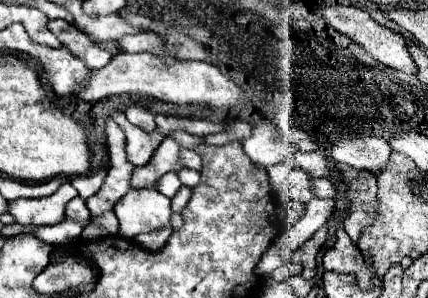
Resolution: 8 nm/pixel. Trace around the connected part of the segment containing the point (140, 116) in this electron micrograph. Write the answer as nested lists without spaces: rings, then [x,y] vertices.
[[[136,104],[136,106],[130,106],[130,108],[126,110],[126,118],[128,118],[128,120],[134,124],[134,126],[138,126],[140,130],[152,132],[152,130],[156,128],[154,114],[152,114],[152,112],[148,112],[146,108],[142,108],[140,104]]]

